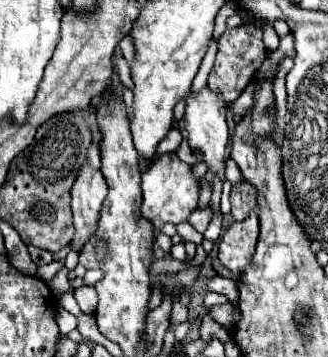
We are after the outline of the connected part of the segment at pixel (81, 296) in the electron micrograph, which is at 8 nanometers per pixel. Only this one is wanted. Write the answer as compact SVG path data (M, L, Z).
M82 285L74 291L74 297L76 297L76 303L78 307L82 309L82 313L88 313L92 315L96 311L96 305L98 305L98 297L96 297L96 289L92 285Z

